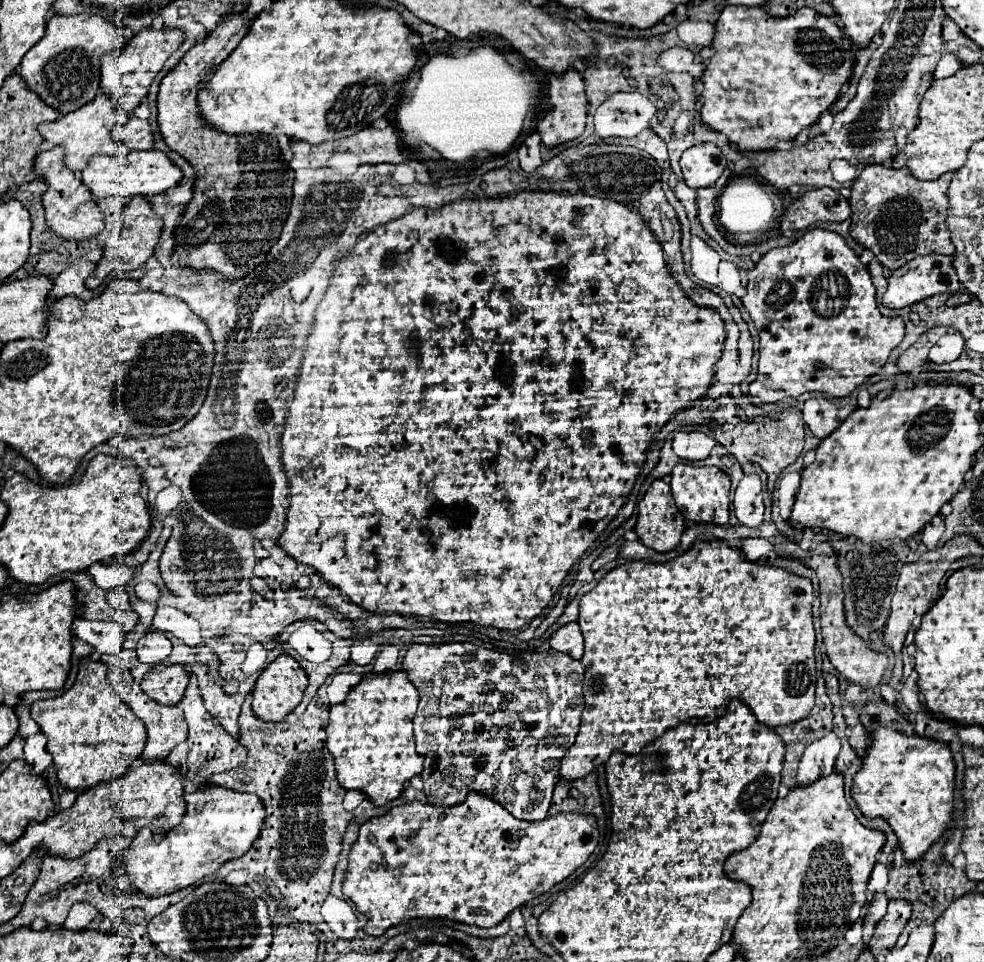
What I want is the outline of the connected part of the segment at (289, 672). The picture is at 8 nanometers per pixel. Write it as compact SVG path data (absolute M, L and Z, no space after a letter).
M281 653L273 663L269 663L263 673L259 675L255 689L253 689L253 713L263 721L283 721L301 701L303 691L307 687L309 679L299 661L295 661L291 655Z

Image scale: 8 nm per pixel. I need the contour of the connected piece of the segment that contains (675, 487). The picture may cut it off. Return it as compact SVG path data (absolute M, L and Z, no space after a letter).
M677 463L671 471L671 491L677 509L687 521L693 523L717 523L723 525L729 519L729 475L719 467L695 467L687 463Z

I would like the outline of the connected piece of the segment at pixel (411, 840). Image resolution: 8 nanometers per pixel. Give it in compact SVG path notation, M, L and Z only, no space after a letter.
M469 791L465 801L453 807L413 801L391 807L385 815L373 817L361 825L359 839L349 853L343 893L365 917L367 923L363 929L369 935L383 935L391 925L415 917L447 917L469 925L493 927L515 907L521 907L567 879L587 861L597 843L599 829L595 815L569 811L549 815L543 821L521 821L503 809L493 797L477 791Z

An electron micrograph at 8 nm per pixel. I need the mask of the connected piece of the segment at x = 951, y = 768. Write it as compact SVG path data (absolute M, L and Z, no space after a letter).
M891 729L871 733L873 741L867 747L861 771L853 781L853 799L861 813L869 819L885 817L893 827L905 861L921 859L929 847L945 833L953 817L955 763L951 751L941 741L931 741L919 735L905 735Z

